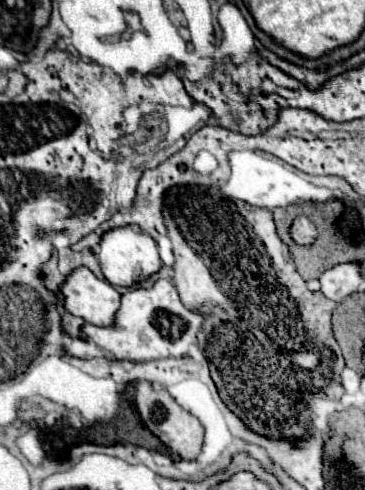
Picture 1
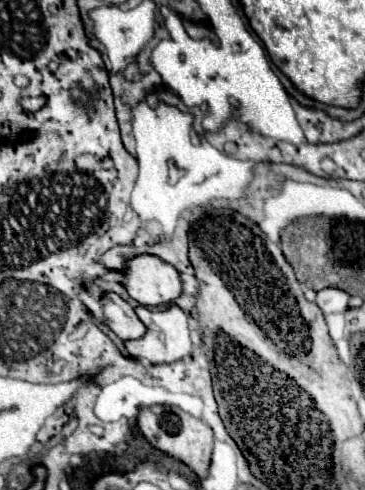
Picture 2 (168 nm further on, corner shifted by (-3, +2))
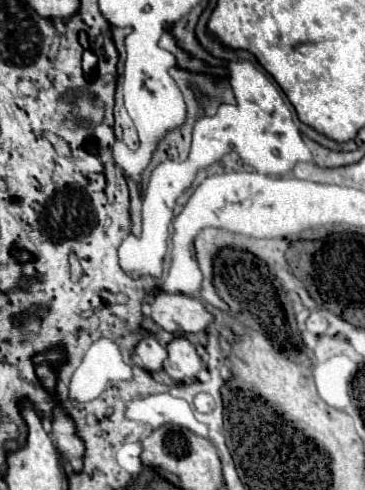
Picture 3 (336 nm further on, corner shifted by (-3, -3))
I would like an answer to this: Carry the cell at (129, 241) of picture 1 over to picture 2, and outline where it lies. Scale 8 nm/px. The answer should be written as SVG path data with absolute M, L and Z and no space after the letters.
M137 256L125 264L125 288L141 306L157 308L175 304L183 294L183 280L179 272L157 256Z

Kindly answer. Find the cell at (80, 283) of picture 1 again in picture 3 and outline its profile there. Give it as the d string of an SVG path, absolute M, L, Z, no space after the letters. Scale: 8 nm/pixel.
M147 333L147 335L137 343L137 347L135 347L133 353L135 353L137 359L141 361L141 365L145 365L147 369L153 369L153 371L155 371L155 369L161 369L161 363L163 363L163 359L167 357L165 347L161 347L151 333Z

